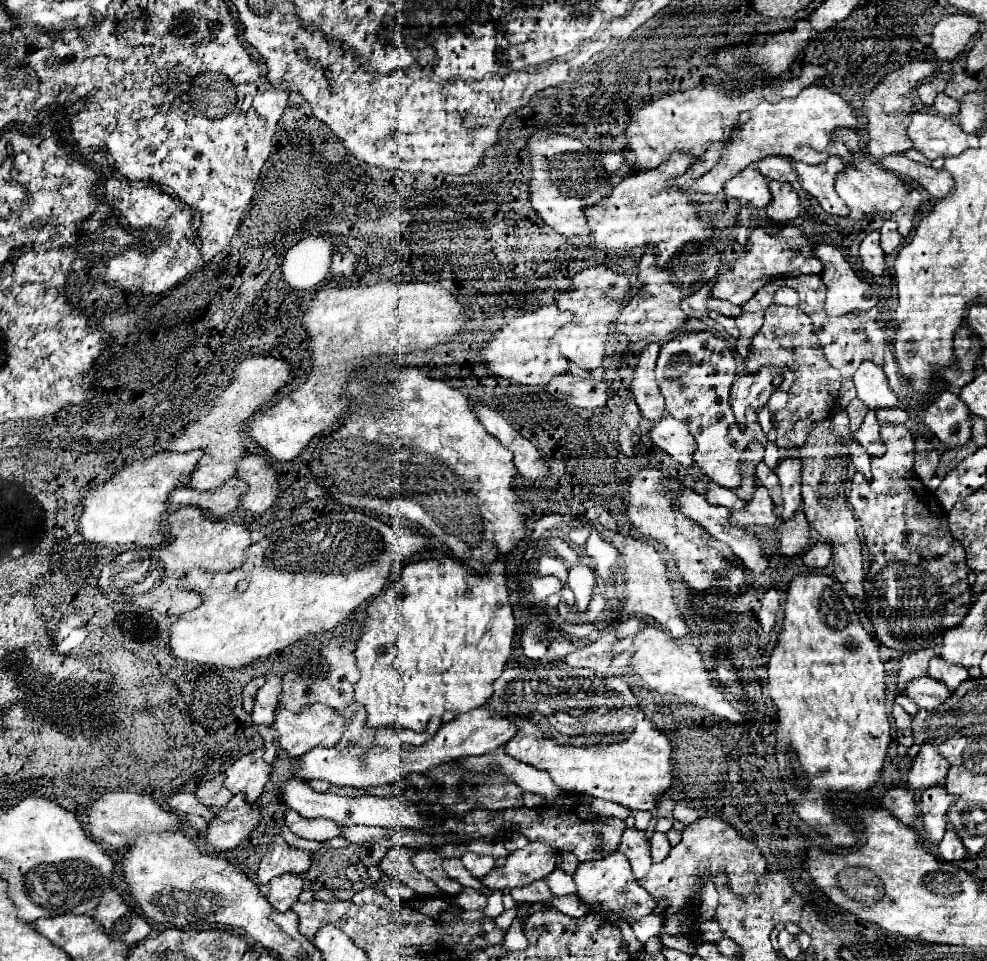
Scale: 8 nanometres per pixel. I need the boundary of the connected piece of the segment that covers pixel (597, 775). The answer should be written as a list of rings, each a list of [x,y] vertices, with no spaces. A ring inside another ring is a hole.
[[[638,713],[638,727],[632,733],[624,733],[622,741],[612,741],[614,735],[620,733],[594,733],[594,735],[576,735],[566,737],[558,731],[548,731],[538,739],[510,739],[504,745],[504,751],[520,761],[532,763],[538,769],[548,769],[552,773],[552,779],[558,781],[560,789],[590,797],[600,797],[606,801],[620,803],[628,809],[642,809],[652,811],[656,807],[656,801],[660,795],[672,785],[672,767],[670,767],[670,741],[666,735],[662,735],[656,725],[652,725],[650,719],[646,719],[644,713]]]

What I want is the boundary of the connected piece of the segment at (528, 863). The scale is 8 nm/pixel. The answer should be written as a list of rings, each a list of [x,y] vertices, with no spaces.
[[[530,842],[523,849],[508,855],[504,867],[492,869],[482,881],[492,889],[522,887],[532,881],[544,879],[554,871],[556,851],[546,843]]]

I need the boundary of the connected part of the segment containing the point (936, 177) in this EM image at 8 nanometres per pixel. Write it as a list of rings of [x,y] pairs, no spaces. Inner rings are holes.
[[[926,167],[920,175],[918,175],[918,183],[928,191],[928,195],[932,195],[934,199],[942,197],[944,193],[948,193],[948,189],[952,189],[952,177],[948,171],[940,169],[930,169]]]

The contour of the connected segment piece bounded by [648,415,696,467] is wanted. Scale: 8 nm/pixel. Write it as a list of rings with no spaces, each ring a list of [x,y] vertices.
[[[670,415],[660,417],[660,419],[652,421],[652,429],[648,435],[658,449],[672,455],[678,463],[682,463],[686,467],[690,467],[694,463],[692,449],[696,445],[694,445],[692,435],[688,433],[688,429],[682,421],[676,421]]]

